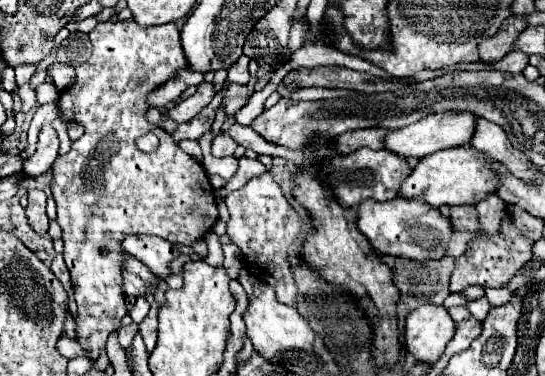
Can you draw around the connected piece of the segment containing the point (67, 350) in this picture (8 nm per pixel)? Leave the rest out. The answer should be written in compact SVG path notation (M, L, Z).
M64 334L60 340L58 340L58 352L66 358L76 358L76 356L86 356L84 348L80 348L78 342L74 340L68 340L68 336Z

